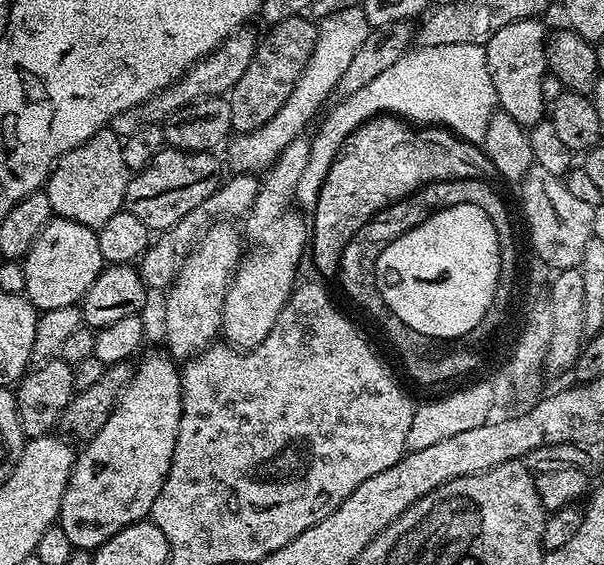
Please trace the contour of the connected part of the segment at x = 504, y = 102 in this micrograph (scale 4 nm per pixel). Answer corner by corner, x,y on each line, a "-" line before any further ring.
528,17
515,23
507,23
485,44
487,71
491,71
491,83
495,83
495,95
500,112
511,115
515,123
531,127
546,116
543,99
543,75
547,72
547,32
544,20

